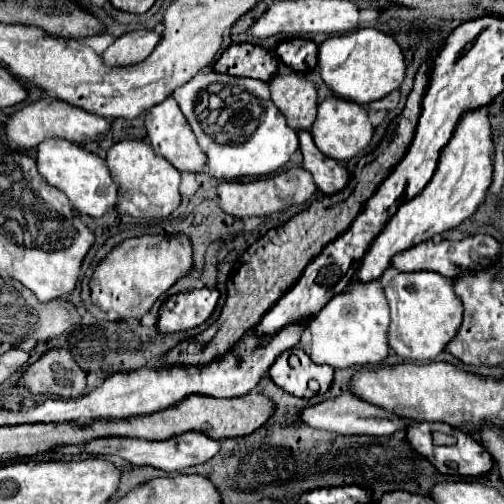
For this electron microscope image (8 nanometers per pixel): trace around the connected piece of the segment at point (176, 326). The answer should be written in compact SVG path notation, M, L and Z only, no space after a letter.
M201 288L169 296L161 306L159 332L183 332L201 326L213 314L219 296L217 288Z

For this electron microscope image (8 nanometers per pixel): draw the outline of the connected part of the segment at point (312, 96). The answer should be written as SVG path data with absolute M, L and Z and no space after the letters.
M277 74L271 82L271 100L295 130L311 130L317 116L317 90L297 74Z

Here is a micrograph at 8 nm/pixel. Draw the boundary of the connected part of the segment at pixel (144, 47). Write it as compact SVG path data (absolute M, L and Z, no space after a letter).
M139 28L131 30L123 36L119 36L105 52L103 60L109 66L131 66L141 60L145 60L155 46L159 44L161 34L151 28Z

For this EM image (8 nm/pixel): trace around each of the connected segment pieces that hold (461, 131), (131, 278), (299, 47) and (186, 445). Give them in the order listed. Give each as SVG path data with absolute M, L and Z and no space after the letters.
M487 106L467 112L461 120L463 122L459 122L459 126L455 128L453 138L441 150L441 158L431 182L423 188L421 194L403 204L403 208L399 208L395 216L387 222L383 232L375 238L375 244L371 244L371 248L367 250L367 256L363 256L363 264L359 266L359 272L355 272L353 282L367 284L379 280L383 272L391 266L391 258L395 254L425 240L431 240L435 234L459 226L465 218L469 218L477 210L479 204L483 204L487 188L491 186L493 178L493 166L491 166L493 140L487 118Z
M185 234L139 236L115 246L97 266L91 280L91 298L103 312L117 312L123 318L141 318L177 280L193 266L193 248Z
M305 38L285 40L277 46L277 56L295 72L311 72L317 66L317 44Z
M187 432L187 434L179 434L173 436L169 440L163 442L153 442L153 440L141 440L141 438L95 438L91 442L85 444L73 444L73 446L57 446L55 450L61 454L115 454L125 458L127 462L135 464L135 466L153 466L159 468L163 472L175 472L175 470L183 470L189 466L197 466L203 464L207 460L211 460L217 452L219 452L219 442L207 438L205 434L199 432Z

